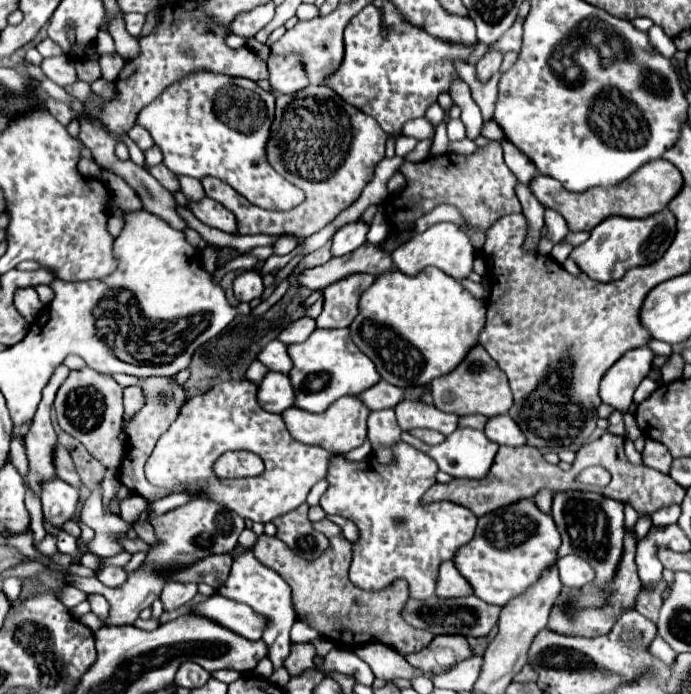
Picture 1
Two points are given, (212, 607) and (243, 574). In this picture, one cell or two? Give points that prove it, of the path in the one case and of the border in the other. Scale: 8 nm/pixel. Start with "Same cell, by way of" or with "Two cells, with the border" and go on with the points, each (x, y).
Two cells, with the border (216, 593), (229, 600), (249, 605), (251, 610), (260, 613), (266, 620), (262, 639)

